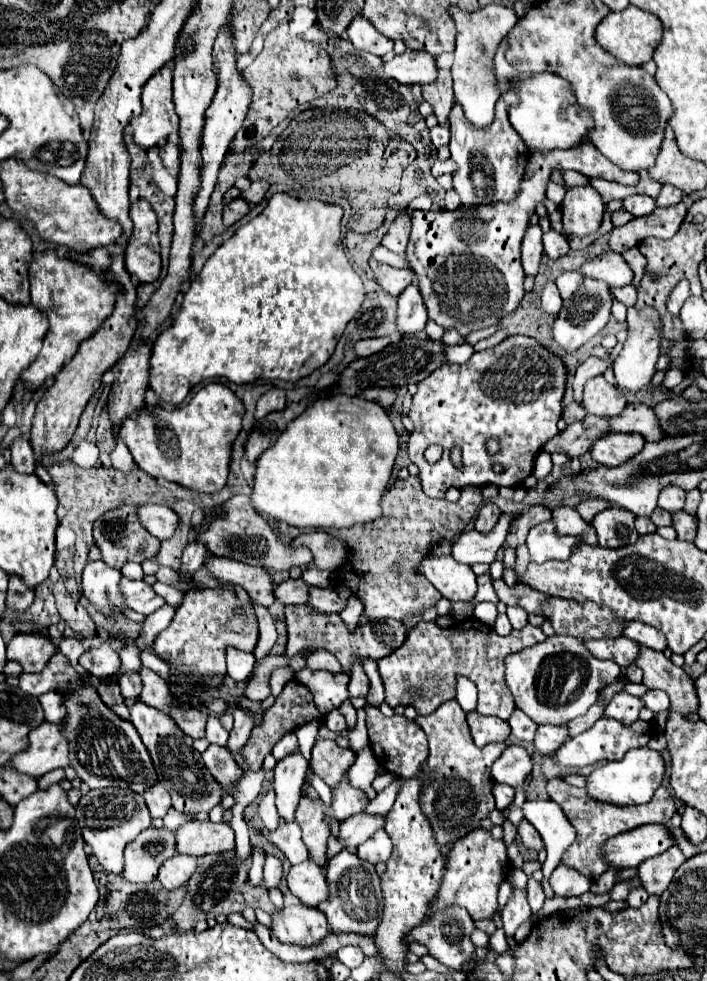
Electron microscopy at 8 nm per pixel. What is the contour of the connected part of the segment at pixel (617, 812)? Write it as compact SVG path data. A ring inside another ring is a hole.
M551 778L549 784L547 784L547 792L549 792L551 800L561 806L561 810L567 816L567 820L573 822L573 828L577 830L577 838L565 850L565 854L561 858L561 864L565 864L569 868L575 868L577 872L581 872L583 876L587 876L591 880L597 880L607 870L607 864L601 858L601 846L609 838L613 838L613 836L617 836L621 832L633 830L637 826L643 826L643 824L663 824L663 826L669 826L671 816L677 810L675 802L671 798L671 792L667 788L663 788L663 786L657 788L657 792L653 794L653 798L647 804L629 806L629 808L617 808L613 804L601 804L597 800L591 800L583 788L569 786L561 778Z

